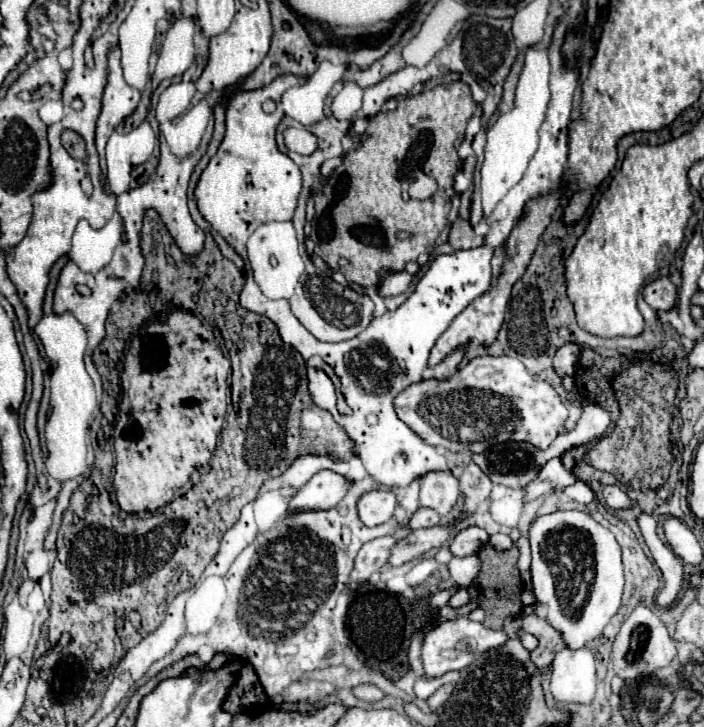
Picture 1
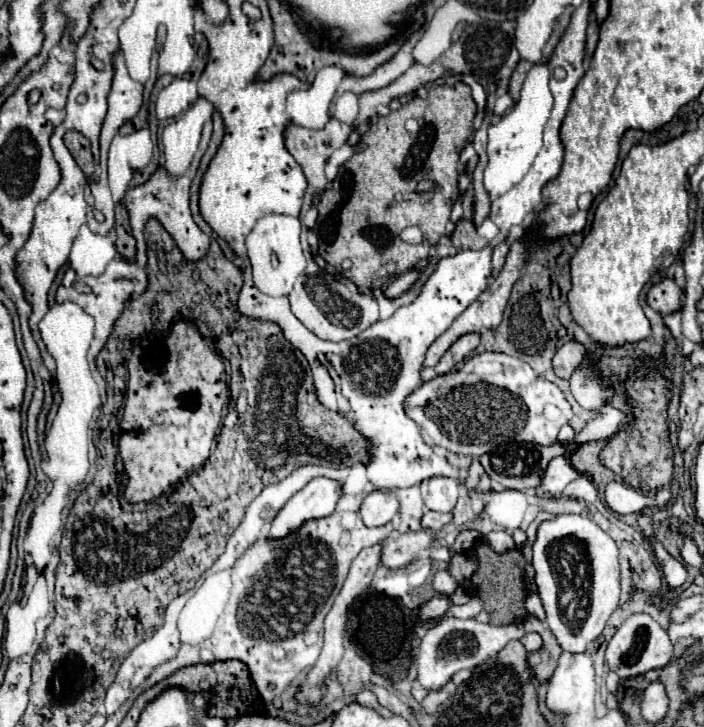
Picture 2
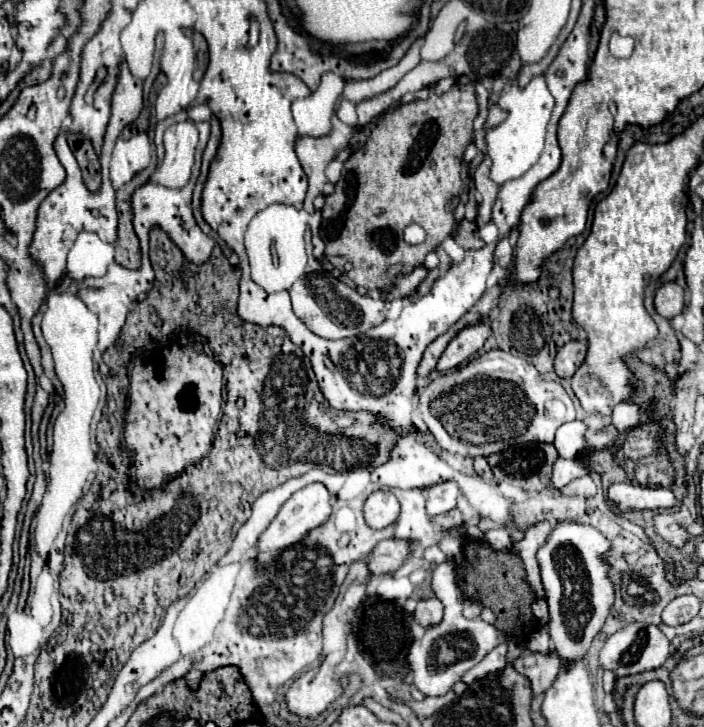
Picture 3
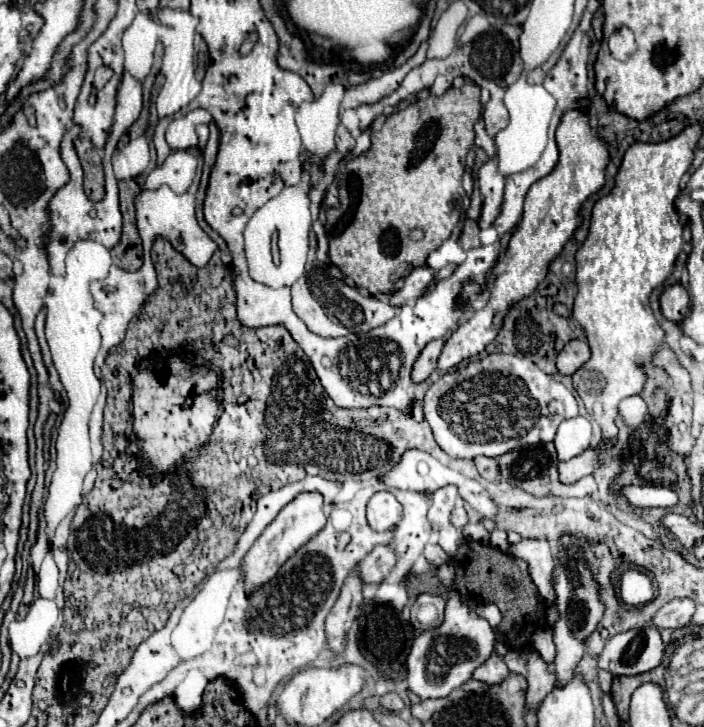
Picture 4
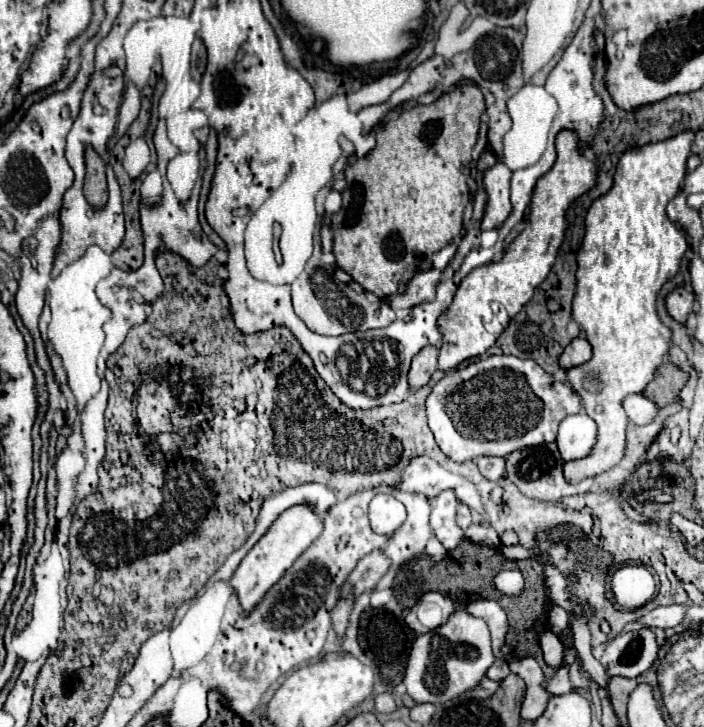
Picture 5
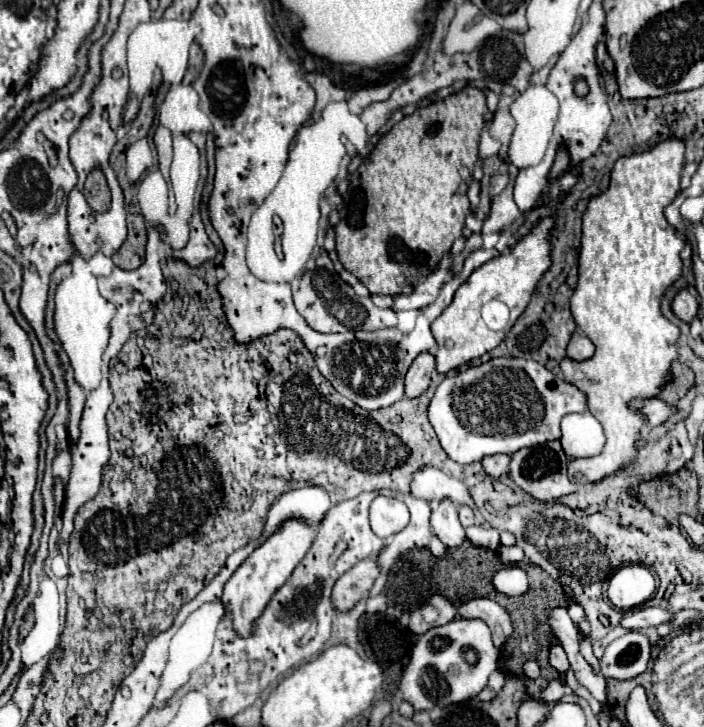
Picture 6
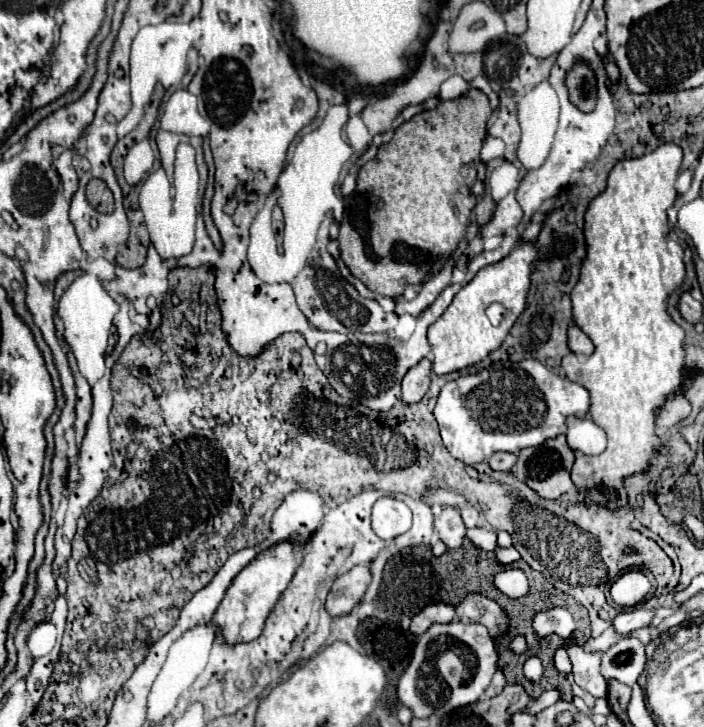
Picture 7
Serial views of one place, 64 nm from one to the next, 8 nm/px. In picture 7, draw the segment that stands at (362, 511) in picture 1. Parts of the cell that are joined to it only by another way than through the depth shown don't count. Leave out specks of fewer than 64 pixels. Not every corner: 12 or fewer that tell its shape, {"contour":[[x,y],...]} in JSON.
{"contour":[[392,496],[372,508],[372,528],[392,540],[412,526],[410,508]]}

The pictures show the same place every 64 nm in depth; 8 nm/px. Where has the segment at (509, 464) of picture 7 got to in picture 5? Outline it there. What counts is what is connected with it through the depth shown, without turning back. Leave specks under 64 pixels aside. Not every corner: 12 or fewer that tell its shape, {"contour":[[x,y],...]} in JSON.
{"contour":[[478,456],[476,464],[488,480],[504,474],[506,460]]}

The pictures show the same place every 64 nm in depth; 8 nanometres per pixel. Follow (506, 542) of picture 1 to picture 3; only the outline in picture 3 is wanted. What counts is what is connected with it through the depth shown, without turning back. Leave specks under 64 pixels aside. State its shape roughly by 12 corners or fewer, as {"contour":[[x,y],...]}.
{"contour":[[506,528],[486,532],[494,550],[510,550],[512,540]]}

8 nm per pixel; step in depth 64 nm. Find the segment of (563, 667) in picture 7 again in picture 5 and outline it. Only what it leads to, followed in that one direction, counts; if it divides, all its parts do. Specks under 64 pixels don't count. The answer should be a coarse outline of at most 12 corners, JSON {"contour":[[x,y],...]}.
{"contour":[[546,630],[540,634],[544,660],[552,668],[564,664],[564,644]]}

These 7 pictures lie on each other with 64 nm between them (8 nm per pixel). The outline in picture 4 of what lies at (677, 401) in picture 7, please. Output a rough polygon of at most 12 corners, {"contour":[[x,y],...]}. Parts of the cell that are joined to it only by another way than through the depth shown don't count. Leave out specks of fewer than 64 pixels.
{"contour":[[640,396],[620,402],[620,416],[630,426],[642,426],[650,414]]}

